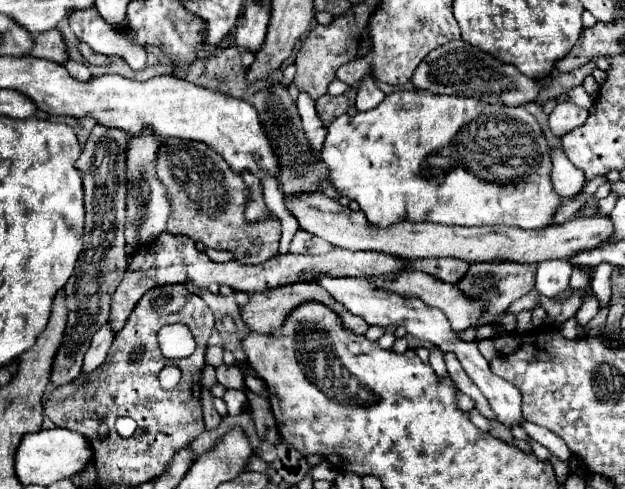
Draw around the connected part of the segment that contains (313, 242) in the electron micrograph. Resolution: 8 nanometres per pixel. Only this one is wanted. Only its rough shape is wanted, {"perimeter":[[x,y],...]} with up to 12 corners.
{"perimeter":[[299,229],[290,244],[294,252],[296,238],[304,238],[302,244],[308,254],[326,254],[334,248],[332,244]]}

